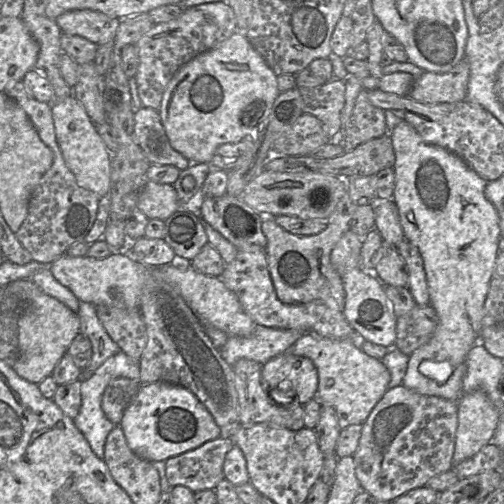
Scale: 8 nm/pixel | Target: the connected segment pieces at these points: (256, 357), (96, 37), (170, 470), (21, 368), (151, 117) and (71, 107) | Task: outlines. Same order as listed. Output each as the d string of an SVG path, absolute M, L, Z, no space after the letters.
M256 325L253 333L248 337L229 336L220 349L220 354L230 366L243 358L264 365L271 358L289 351L303 334L298 330Z
M91 9L64 12L56 22L63 33L84 37L97 45L114 42L120 25L118 18Z
M218 437L168 458L165 461L168 483L171 487L186 486L192 492L214 490L224 479L224 459L233 445L232 439Z
M43 291L27 301L18 319L19 356L12 365L23 379L39 384L52 374L53 369L66 353L74 338L80 333L80 319L66 305Z
M142 107L134 115L134 141L151 165L173 165L179 170L190 167L190 161L170 144L158 110Z
M74 95L54 100L52 117L56 140L65 164L78 184L101 199L107 196L110 192L110 153L98 134L95 123L90 119L82 104Z

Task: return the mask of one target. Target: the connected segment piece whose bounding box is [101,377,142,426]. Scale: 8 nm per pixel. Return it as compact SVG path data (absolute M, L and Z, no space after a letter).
M118 377L106 387L102 395L101 407L105 416L114 425L119 425L126 407L141 385L140 381Z

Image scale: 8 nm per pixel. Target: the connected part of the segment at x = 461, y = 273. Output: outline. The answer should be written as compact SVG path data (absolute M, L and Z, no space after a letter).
M404 119L389 134L395 152L395 188L392 199L398 209L404 238L416 246L422 256L430 305L437 315L437 326L431 339L410 355L402 385L422 395L458 402L464 393L467 355L480 339L483 307L494 277L501 238L499 216L485 196L487 181L460 157L444 148L425 143Z

